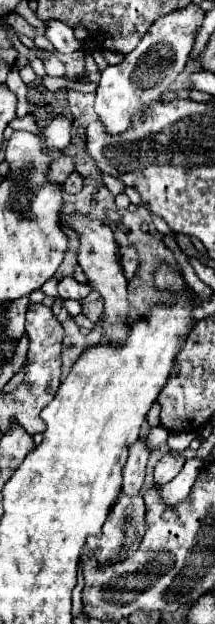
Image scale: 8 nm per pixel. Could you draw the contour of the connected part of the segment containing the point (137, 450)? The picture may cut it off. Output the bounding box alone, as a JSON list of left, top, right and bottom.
[121,440,147,496]

